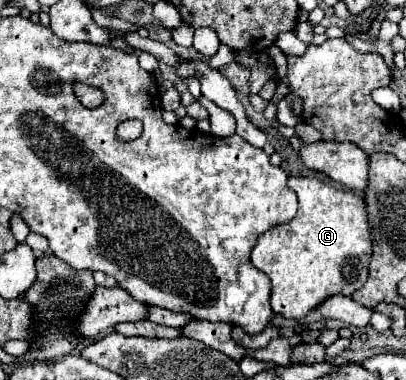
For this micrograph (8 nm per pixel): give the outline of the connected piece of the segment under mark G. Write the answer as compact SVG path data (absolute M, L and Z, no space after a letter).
M290 177L288 185L298 195L298 213L290 223L272 227L262 239L258 239L252 249L252 263L272 281L272 309L286 319L302 319L328 297L352 295L366 283L370 263L370 225L364 199L348 189L334 187L316 177Z

